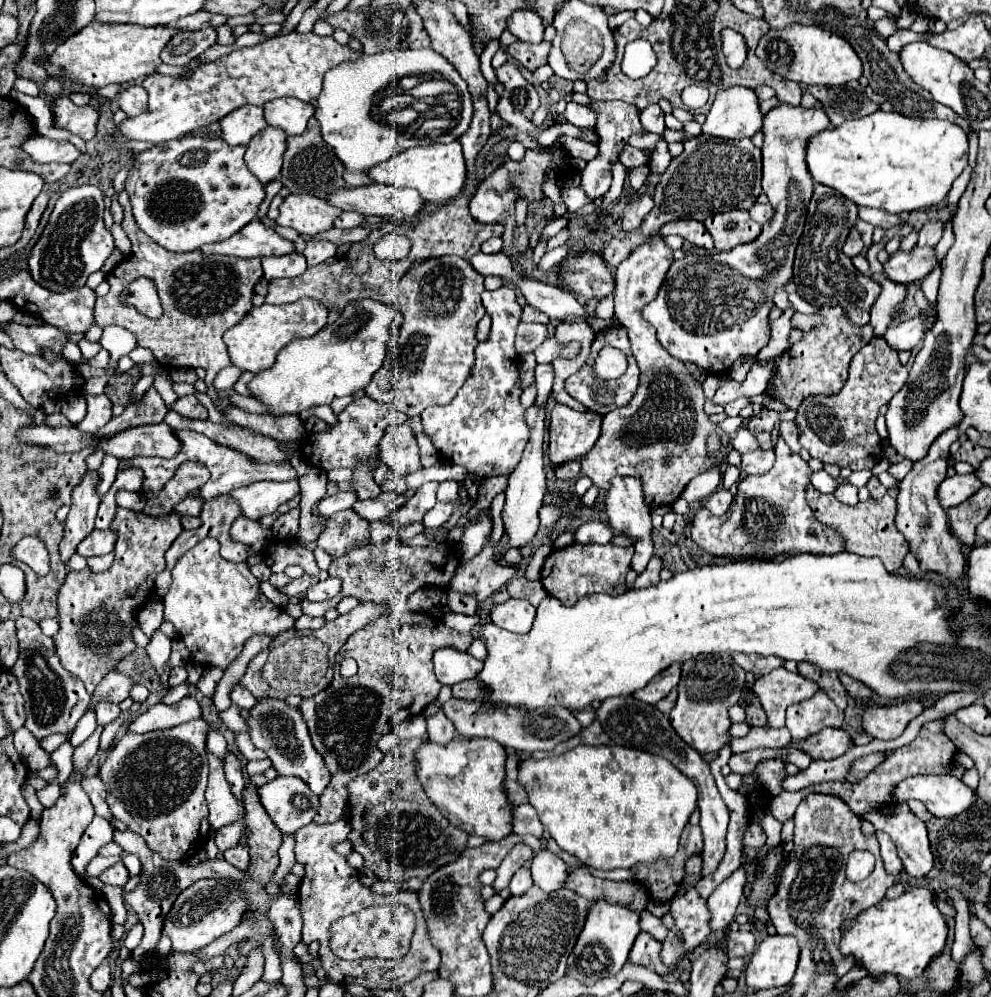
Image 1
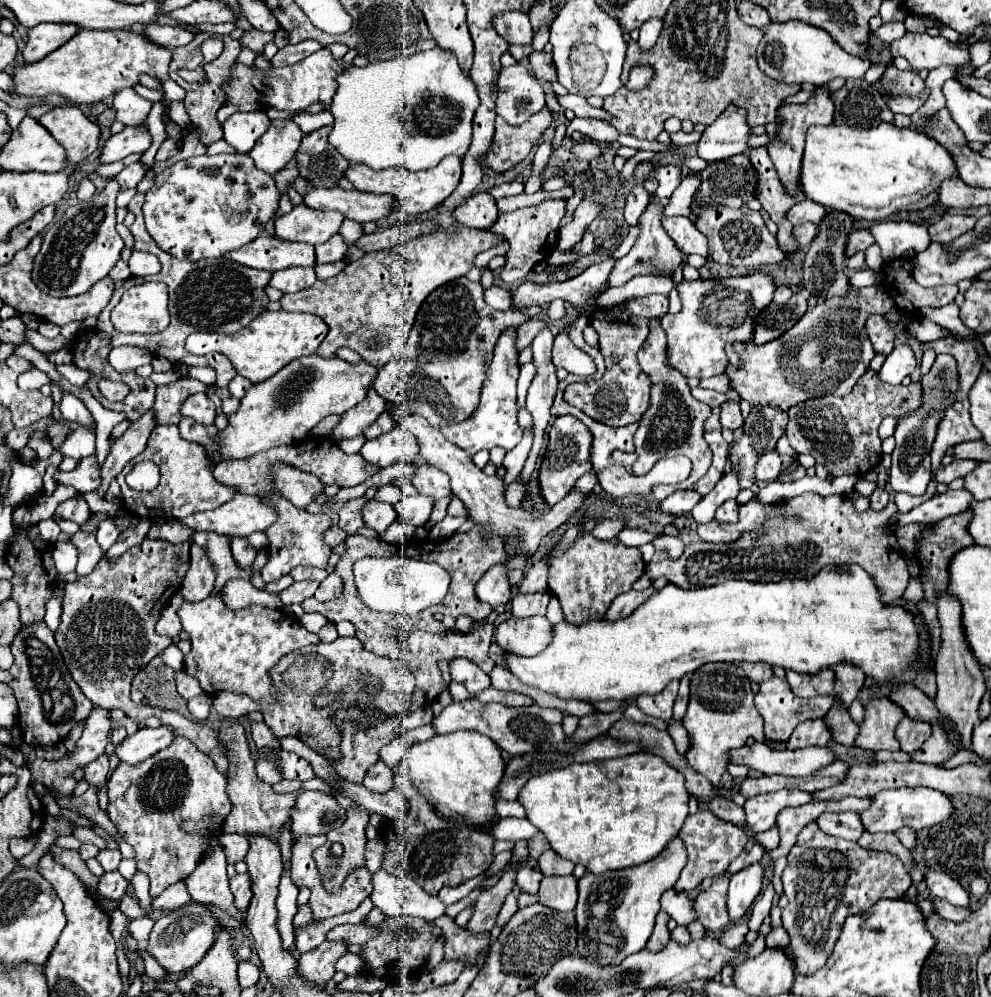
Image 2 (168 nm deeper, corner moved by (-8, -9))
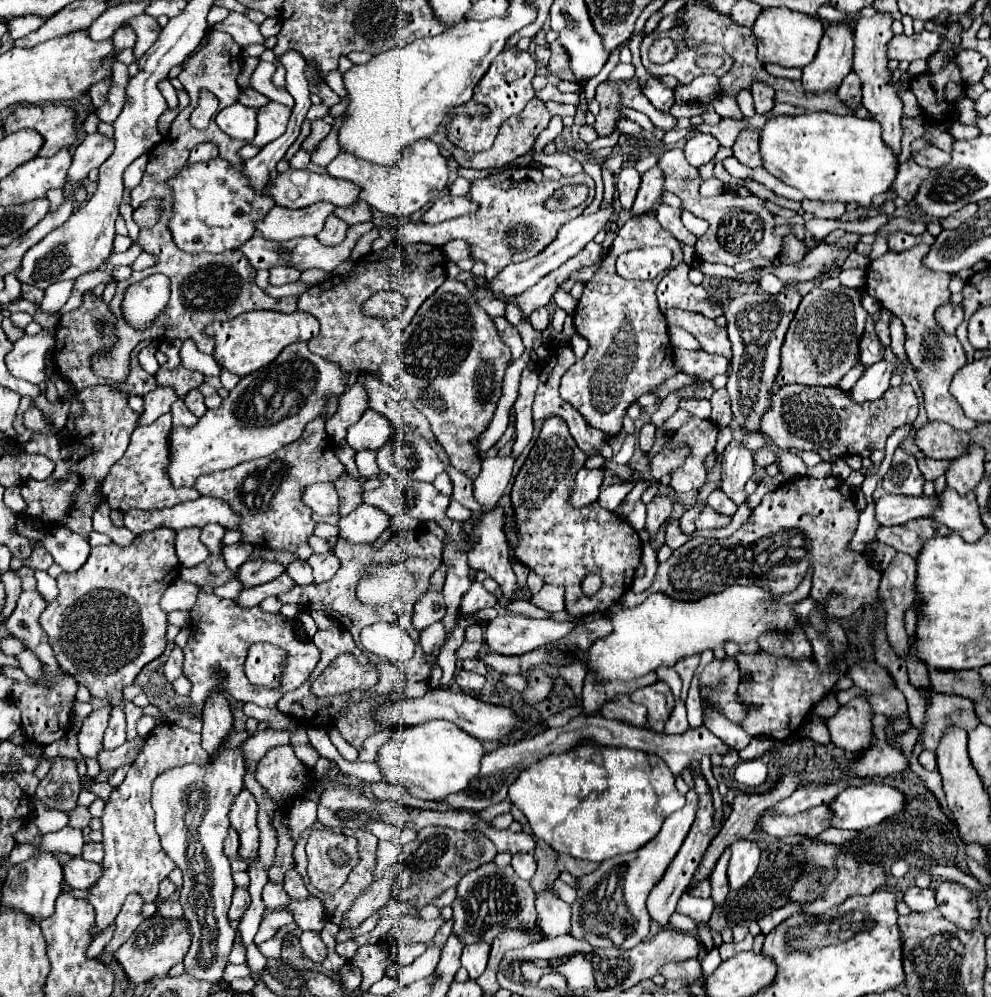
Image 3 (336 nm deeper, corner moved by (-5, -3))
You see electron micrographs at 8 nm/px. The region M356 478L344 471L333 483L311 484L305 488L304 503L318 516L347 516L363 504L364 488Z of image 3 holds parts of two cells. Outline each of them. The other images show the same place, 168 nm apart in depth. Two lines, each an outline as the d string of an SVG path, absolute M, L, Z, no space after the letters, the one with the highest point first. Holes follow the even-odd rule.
M344 471L337 480L333 480L336 492L341 497L341 511L339 516L347 516L363 504L364 488L362 483L356 478L352 478L348 472Z
M330 482L311 484L305 488L303 499L304 503L321 517L339 515L341 511L341 497Z

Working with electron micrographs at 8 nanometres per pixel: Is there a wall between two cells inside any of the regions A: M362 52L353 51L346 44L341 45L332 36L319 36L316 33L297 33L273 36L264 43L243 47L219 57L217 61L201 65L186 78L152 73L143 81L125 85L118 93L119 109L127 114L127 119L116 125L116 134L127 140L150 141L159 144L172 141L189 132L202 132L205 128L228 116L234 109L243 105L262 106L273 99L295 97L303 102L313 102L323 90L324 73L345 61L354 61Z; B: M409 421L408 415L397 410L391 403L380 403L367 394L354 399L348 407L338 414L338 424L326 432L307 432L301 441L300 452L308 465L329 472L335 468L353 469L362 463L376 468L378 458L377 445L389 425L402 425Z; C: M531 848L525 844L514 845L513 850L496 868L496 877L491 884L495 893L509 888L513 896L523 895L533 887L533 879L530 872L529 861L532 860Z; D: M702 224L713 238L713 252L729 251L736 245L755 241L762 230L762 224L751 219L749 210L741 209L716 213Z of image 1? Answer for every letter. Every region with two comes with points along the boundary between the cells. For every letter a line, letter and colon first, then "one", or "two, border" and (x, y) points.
A: two, border (141, 82), (147, 94), (147, 107), (139, 114), (127, 118)
B: one
C: two, border (528, 865), (521, 866), (512, 875), (508, 887)
D: one

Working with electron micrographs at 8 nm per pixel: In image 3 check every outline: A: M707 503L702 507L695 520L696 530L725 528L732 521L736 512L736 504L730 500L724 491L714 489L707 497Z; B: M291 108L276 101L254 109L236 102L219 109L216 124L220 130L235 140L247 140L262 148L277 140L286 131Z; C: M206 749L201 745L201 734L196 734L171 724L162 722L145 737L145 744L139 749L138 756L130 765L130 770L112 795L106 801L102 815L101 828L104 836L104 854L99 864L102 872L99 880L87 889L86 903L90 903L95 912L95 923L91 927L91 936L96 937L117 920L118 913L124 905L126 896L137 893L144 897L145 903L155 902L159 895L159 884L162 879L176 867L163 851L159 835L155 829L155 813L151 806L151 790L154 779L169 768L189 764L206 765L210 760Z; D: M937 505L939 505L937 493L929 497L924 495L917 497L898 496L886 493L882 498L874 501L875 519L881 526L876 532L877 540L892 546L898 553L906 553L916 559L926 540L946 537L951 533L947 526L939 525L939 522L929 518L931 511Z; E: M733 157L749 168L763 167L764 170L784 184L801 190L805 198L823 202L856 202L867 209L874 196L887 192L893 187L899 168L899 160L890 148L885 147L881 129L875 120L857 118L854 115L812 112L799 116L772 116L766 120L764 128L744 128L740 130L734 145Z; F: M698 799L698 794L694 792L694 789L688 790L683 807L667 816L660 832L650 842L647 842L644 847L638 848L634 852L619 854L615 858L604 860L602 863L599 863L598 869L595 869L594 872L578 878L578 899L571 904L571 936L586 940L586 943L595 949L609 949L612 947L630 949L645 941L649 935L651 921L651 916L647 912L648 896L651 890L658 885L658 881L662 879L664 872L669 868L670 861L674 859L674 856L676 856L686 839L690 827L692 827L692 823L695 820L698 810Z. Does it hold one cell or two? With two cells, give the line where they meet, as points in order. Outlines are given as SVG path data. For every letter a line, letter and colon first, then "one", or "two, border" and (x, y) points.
A: two, border (706, 503), (719, 513), (731, 517)
B: two, border (257, 109), (255, 131), (251, 141)
C: one
D: two, border (928, 518), (920, 517), (899, 525), (881, 526)
E: two, border (759, 130), (758, 154), (762, 166)
F: one

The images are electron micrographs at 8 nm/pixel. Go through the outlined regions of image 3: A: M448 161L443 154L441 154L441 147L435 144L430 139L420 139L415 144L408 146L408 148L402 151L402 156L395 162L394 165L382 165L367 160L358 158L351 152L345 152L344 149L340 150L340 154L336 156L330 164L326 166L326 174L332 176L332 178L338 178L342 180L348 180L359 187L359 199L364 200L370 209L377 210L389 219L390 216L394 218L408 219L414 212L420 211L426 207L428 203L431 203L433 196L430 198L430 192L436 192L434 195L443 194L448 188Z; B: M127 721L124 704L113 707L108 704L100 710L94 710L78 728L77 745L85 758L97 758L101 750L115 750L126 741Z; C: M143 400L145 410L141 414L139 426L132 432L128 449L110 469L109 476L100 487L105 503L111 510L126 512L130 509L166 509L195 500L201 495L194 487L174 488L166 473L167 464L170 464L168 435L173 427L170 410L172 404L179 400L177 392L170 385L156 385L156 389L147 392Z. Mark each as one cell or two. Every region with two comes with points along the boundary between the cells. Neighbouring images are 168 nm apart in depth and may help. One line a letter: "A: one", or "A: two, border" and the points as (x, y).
A: one
B: two, border (113, 707), (109, 714), (107, 726), (103, 731), (101, 741), (103, 749)
C: two, border (169, 413), (162, 413), (151, 423), (139, 425)

